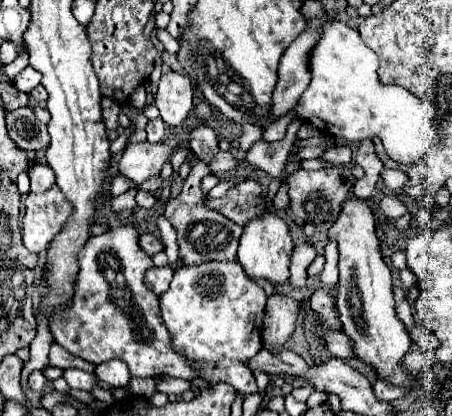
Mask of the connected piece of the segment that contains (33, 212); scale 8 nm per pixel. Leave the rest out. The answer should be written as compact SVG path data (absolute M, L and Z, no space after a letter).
M57 186L45 194L29 194L23 216L23 242L29 252L45 252L47 244L69 216L71 206Z

